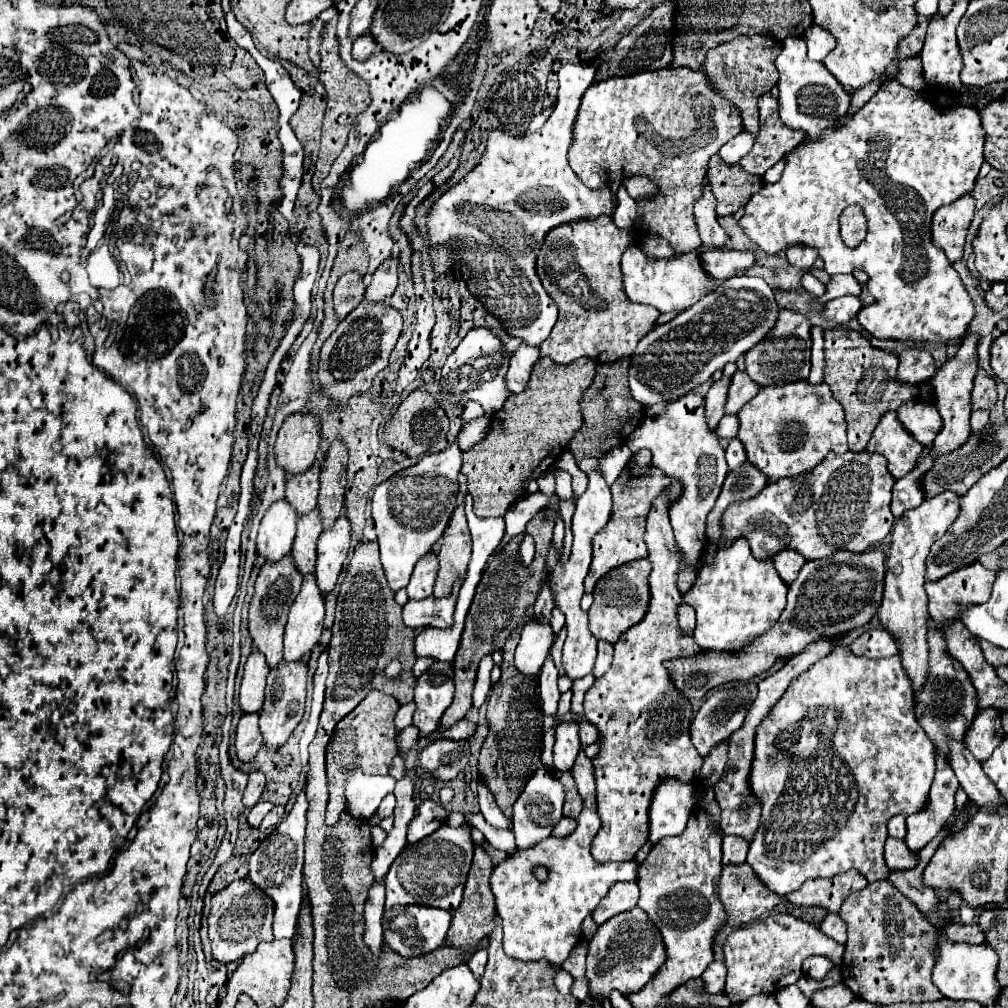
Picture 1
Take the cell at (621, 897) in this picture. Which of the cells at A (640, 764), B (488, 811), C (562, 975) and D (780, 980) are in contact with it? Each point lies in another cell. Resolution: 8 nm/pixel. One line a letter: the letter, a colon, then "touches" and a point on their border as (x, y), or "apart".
A: apart
B: apart
C: apart
D: apart

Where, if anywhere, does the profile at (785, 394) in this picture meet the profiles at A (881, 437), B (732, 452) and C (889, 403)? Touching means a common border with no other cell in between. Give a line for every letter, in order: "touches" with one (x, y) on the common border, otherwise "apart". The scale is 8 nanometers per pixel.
A: apart
B: touches (743, 446)
C: touches (843, 410)

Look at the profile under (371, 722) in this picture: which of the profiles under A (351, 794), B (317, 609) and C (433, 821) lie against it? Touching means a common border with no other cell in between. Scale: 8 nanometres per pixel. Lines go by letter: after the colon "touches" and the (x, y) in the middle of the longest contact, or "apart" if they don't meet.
A: touches (365, 774)
B: apart
C: apart

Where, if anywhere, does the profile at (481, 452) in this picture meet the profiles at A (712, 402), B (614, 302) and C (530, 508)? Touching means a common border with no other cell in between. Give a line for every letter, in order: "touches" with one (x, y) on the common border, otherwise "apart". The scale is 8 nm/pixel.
A: apart
B: touches (569, 362)
C: touches (513, 503)

